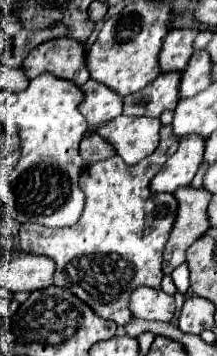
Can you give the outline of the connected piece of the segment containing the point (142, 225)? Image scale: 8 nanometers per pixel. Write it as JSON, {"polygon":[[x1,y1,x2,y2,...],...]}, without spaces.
{"polygon":[[171,125,161,127,161,141,159,147,155,149,153,155,145,157,137,165,125,165,121,157,113,155,105,161,99,161,91,167,85,169,85,173,79,179,79,187,85,193,85,209,79,217,79,221,71,227,59,227,51,229,39,223,25,223,19,229,19,239,21,239,21,249,33,255,47,255,57,263,55,269,55,285,69,289,81,301,89,303,93,311,97,311,99,317,111,319,117,325,125,325,131,319,129,311,129,297,131,293,141,287,161,287,163,279,163,249,167,245,169,233,173,229,173,223,177,219,177,199,173,193,153,193,149,189,151,177,161,171,161,165,177,151,179,147,179,137,173,133]]}

